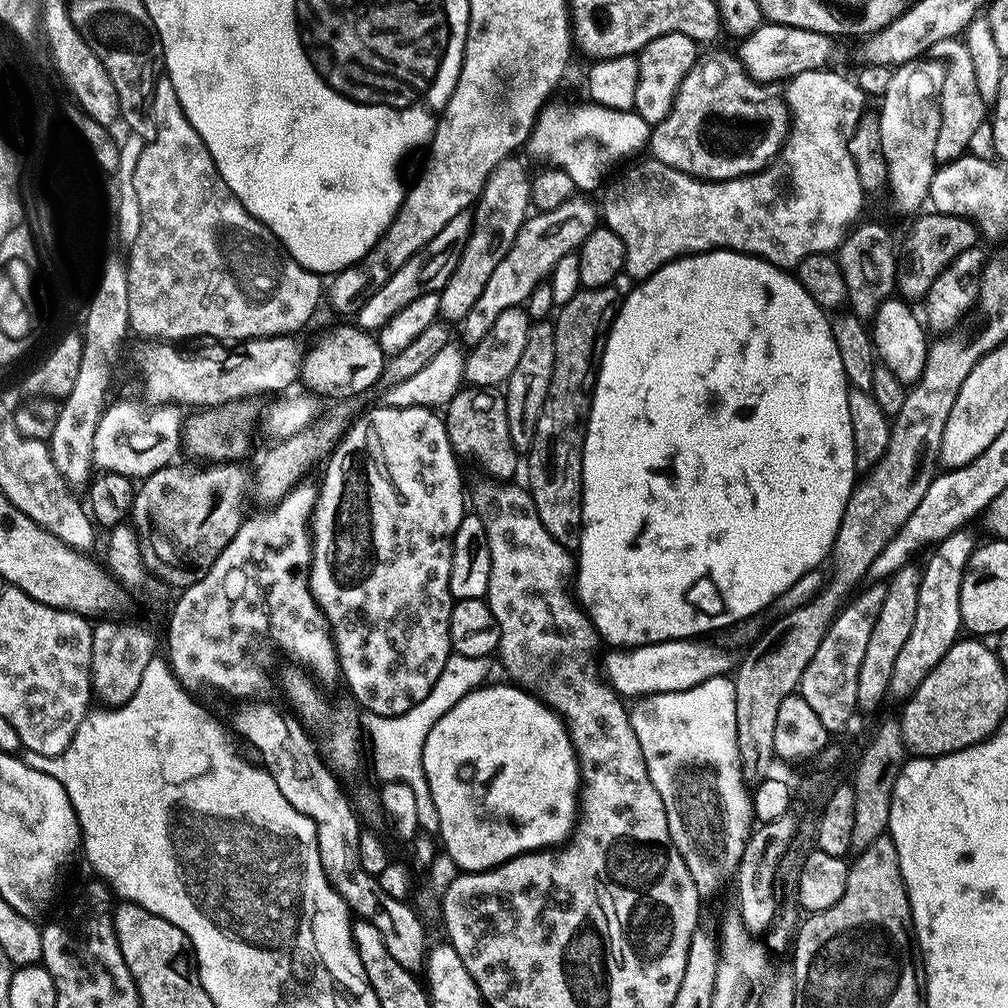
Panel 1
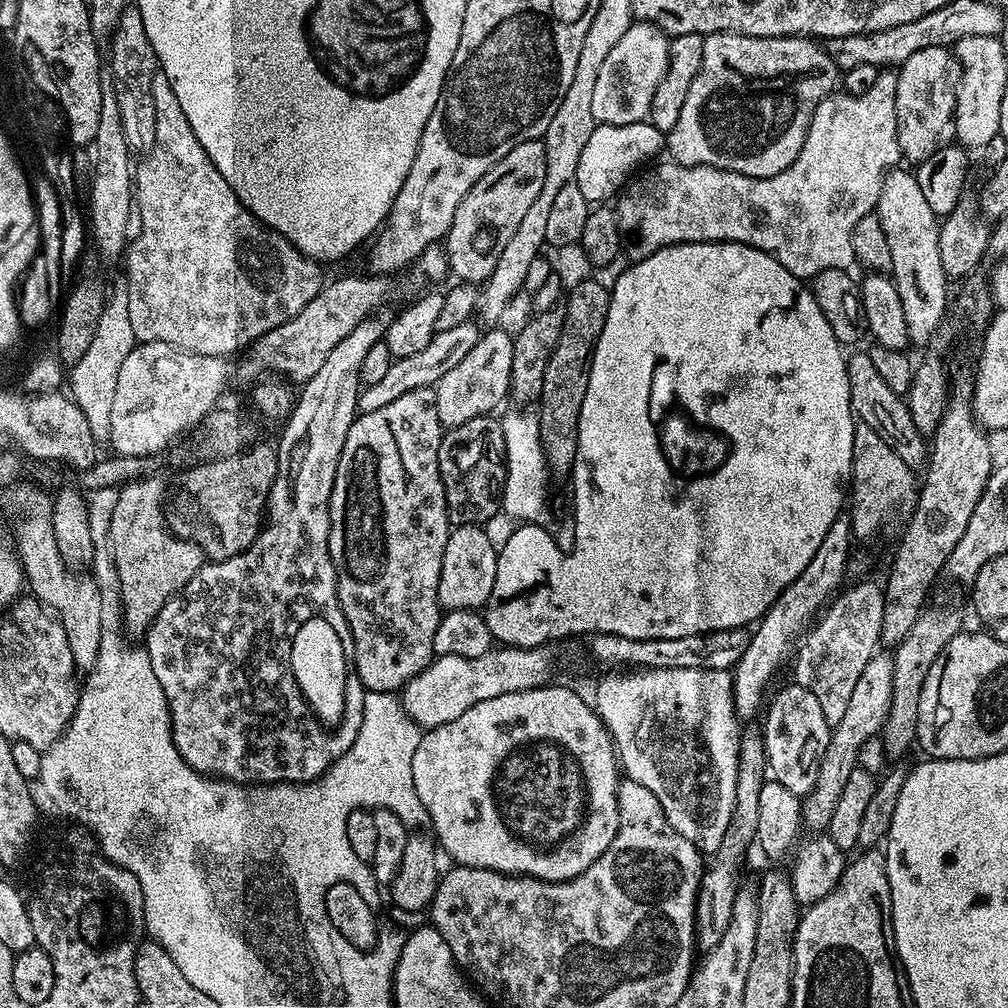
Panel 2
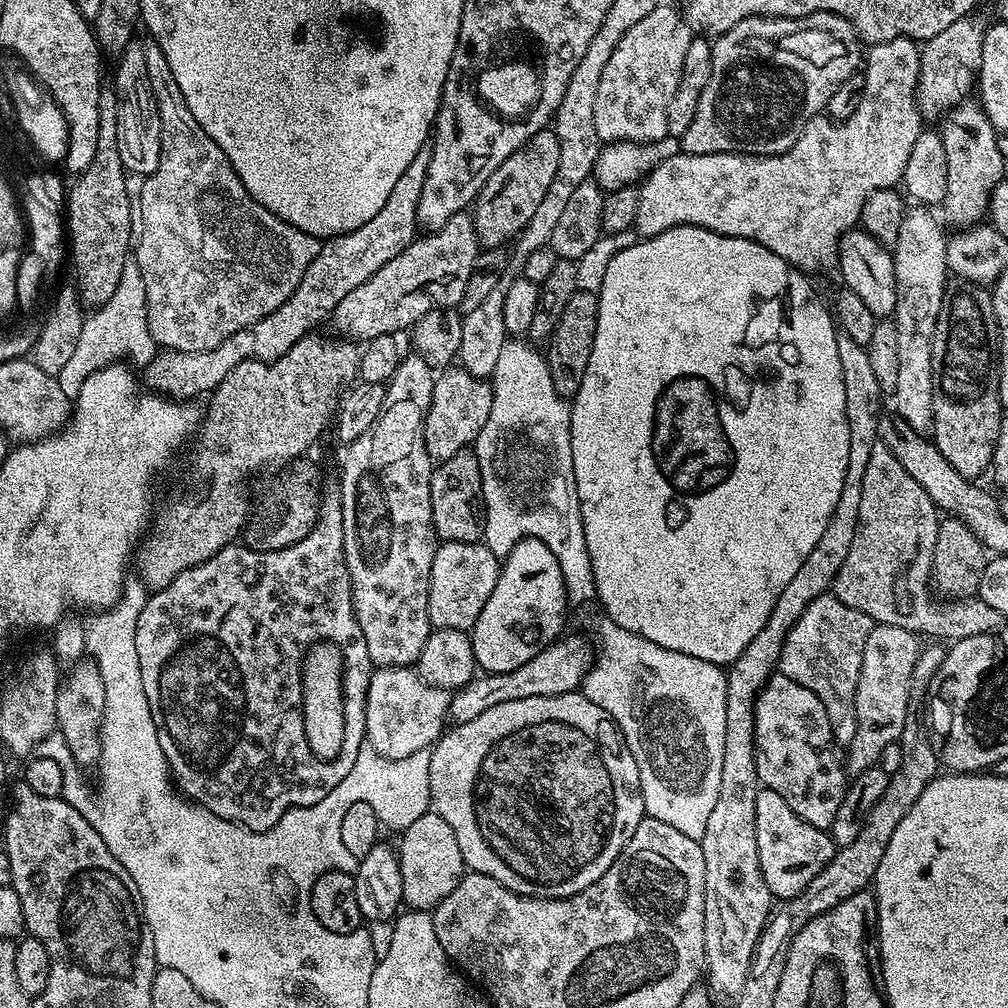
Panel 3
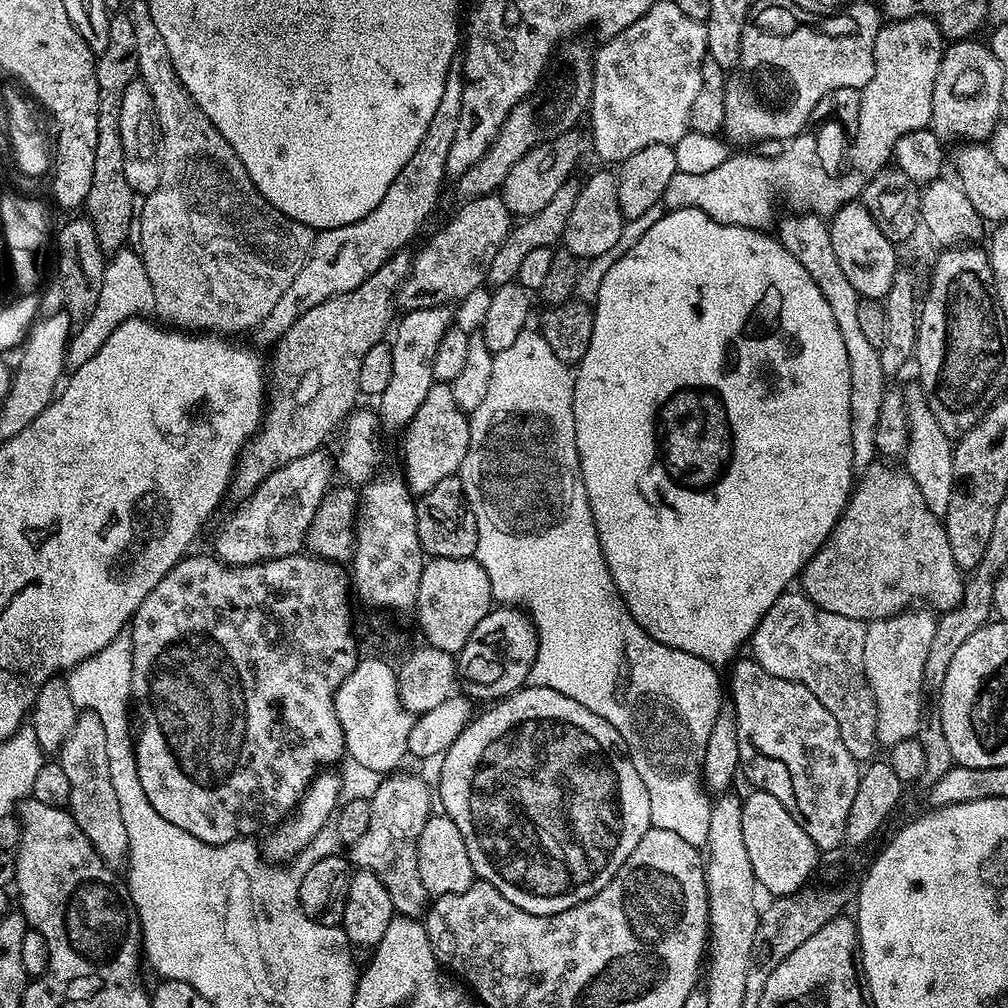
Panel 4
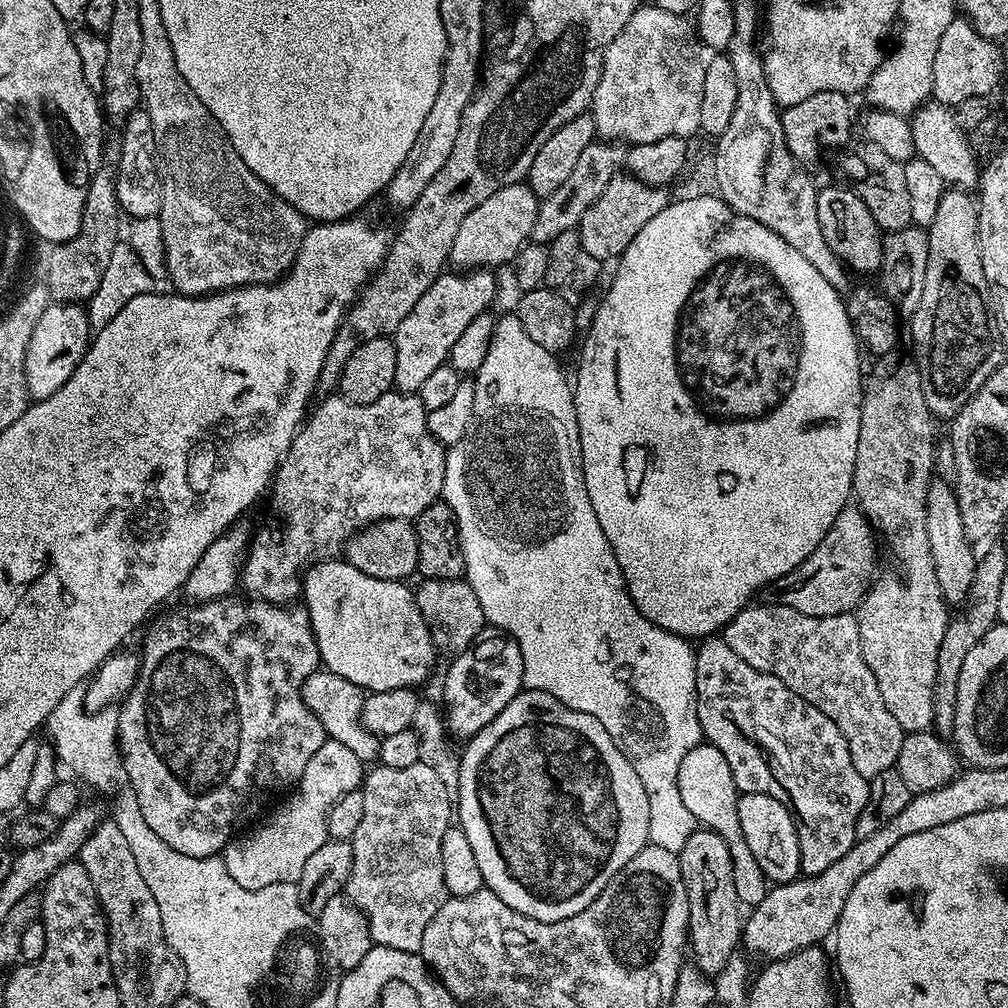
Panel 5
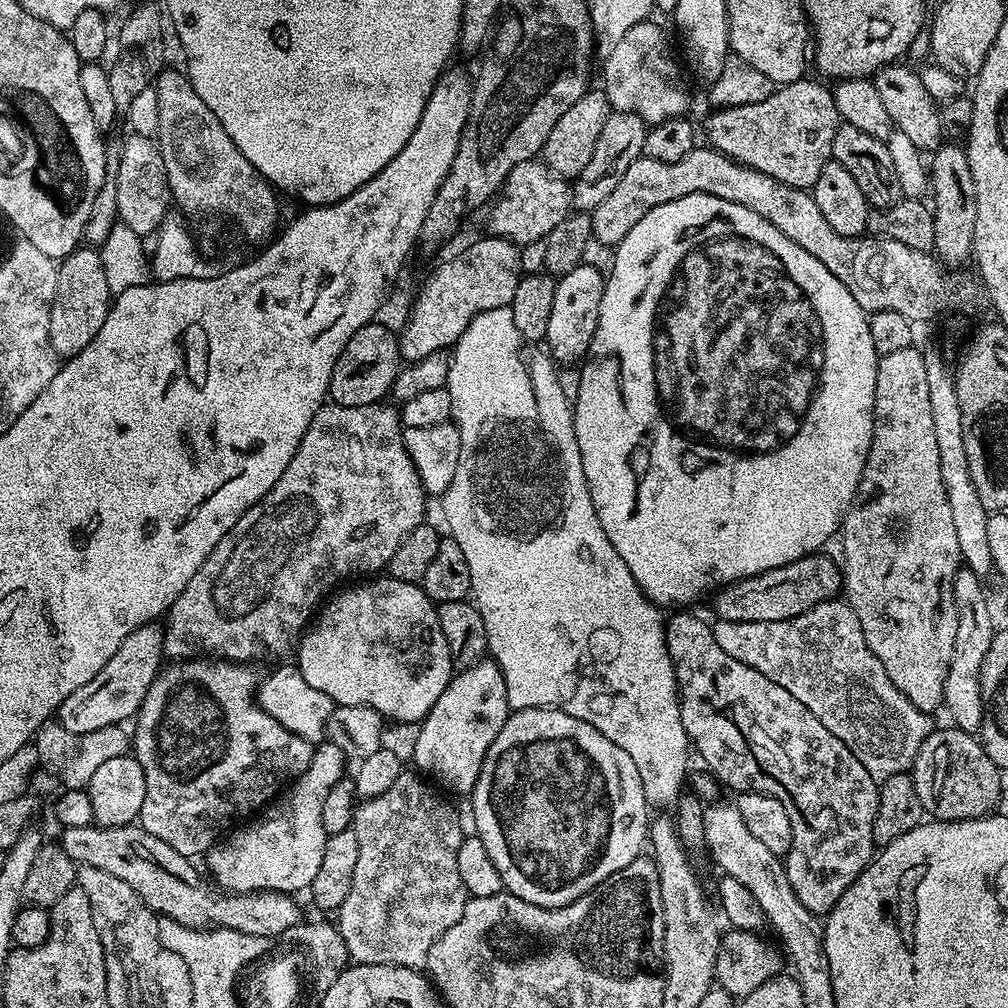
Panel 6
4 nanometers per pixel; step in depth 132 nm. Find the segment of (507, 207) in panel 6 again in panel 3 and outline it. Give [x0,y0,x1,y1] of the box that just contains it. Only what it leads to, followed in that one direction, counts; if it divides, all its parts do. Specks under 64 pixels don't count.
[330,211,482,342]

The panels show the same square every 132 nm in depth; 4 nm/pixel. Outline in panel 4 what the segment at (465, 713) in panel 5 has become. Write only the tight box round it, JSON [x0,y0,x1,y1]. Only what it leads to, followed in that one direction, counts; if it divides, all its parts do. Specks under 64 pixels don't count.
[458,606,537,702]

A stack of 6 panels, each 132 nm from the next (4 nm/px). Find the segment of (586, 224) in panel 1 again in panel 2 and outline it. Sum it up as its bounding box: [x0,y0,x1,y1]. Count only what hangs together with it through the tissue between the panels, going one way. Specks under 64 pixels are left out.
[356,319,481,413]

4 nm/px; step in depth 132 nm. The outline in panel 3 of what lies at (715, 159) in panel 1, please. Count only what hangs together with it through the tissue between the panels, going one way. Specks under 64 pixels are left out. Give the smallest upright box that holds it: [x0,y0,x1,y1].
[682,16,861,156]

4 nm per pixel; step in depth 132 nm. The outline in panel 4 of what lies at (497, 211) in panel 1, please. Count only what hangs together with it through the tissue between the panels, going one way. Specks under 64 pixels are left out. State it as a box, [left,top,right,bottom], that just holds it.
[498,131,576,218]

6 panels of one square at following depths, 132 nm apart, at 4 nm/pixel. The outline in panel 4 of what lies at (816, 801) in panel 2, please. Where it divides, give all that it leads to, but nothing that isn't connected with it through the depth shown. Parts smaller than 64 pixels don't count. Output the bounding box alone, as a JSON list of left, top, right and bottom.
[864,610,937,749]

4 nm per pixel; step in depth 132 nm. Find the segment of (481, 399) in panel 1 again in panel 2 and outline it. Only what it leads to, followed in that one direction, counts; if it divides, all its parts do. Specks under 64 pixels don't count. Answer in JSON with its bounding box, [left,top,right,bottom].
[438,415,506,525]

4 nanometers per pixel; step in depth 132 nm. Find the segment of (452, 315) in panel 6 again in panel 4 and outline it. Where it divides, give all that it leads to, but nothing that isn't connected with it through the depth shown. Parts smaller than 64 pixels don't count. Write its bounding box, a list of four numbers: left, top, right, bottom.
[378,306,453,430]

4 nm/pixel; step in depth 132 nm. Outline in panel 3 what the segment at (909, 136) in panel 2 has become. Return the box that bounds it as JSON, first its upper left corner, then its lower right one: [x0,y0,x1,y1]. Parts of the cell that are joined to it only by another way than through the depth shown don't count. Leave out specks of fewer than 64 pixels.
[914,18,985,119]

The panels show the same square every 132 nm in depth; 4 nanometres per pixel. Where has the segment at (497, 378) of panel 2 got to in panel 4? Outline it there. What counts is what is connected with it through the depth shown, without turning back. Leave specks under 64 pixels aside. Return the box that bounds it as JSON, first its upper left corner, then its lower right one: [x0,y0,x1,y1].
[403,382,472,494]

